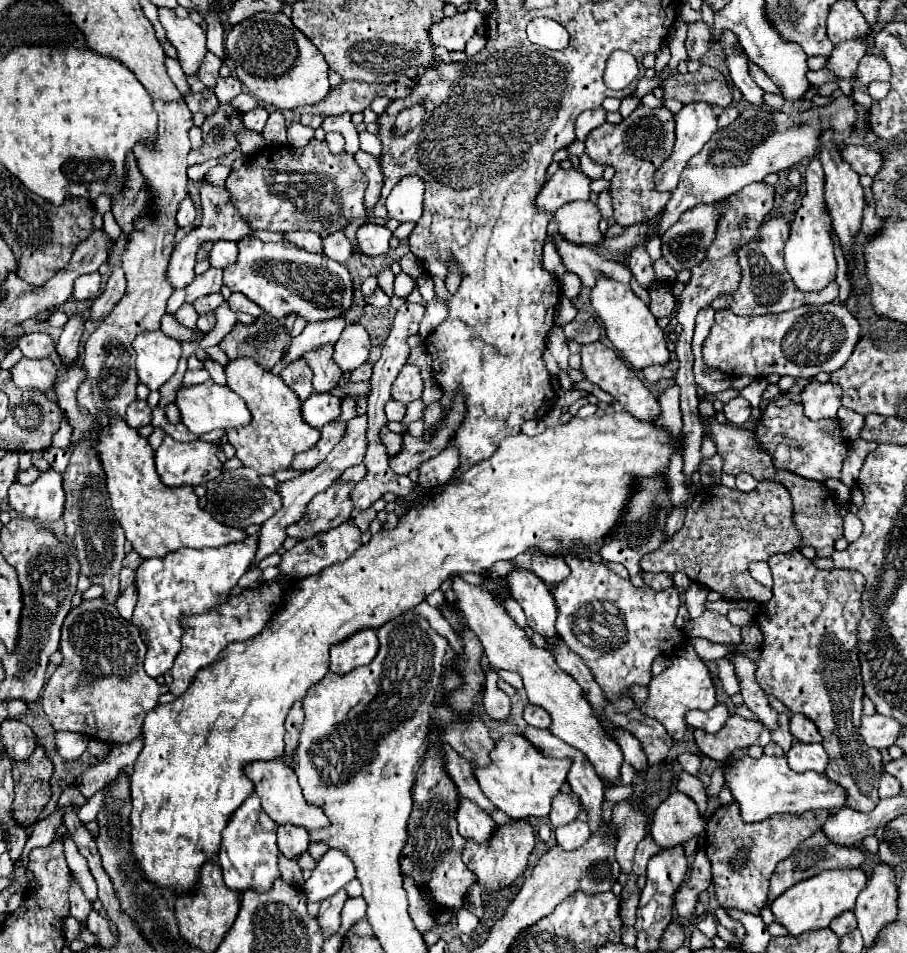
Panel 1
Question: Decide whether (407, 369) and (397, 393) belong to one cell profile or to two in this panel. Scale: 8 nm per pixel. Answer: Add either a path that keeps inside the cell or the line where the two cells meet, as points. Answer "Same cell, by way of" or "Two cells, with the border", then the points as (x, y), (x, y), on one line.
Same cell, by way of (404, 381)

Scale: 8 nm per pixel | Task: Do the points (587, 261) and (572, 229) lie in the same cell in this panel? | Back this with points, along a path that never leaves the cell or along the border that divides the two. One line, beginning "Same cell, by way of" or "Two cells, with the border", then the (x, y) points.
Two cells, with the border (554, 229), (557, 230), (564, 238), (567, 238), (574, 244), (588, 245), (593, 247)

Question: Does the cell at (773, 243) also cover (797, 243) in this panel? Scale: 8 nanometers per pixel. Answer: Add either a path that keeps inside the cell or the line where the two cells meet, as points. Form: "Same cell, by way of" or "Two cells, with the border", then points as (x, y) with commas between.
Two cells, with the border (790, 224), (790, 235), (783, 253), (786, 270), (795, 283)

